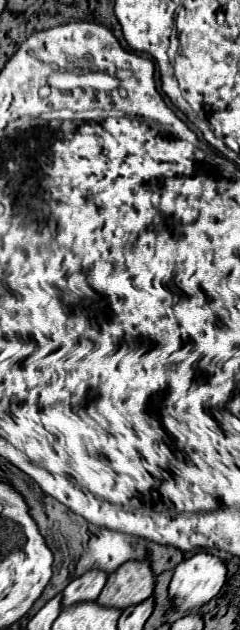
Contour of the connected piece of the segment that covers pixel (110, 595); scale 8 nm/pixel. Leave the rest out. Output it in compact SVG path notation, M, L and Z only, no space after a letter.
M147 561L123 563L107 577L107 583L97 597L97 603L113 609L127 609L153 595L153 571Z

